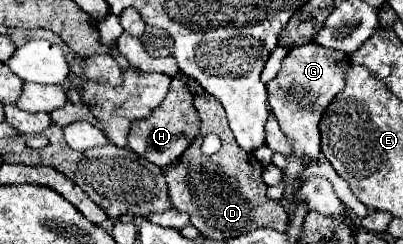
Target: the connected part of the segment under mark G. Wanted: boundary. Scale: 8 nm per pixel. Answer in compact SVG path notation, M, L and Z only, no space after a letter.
M307 43L301 47L293 47L287 57L283 59L283 65L273 81L267 85L269 93L269 107L275 119L279 121L281 131L289 141L293 141L293 153L297 157L287 157L287 167L285 167L285 187L293 185L295 181L301 183L301 173L305 171L305 165L301 165L301 157L321 157L321 131L319 123L329 107L329 101L337 93L341 93L345 85L345 69L349 67L349 59L345 53L337 53L337 49L321 47L317 43Z

